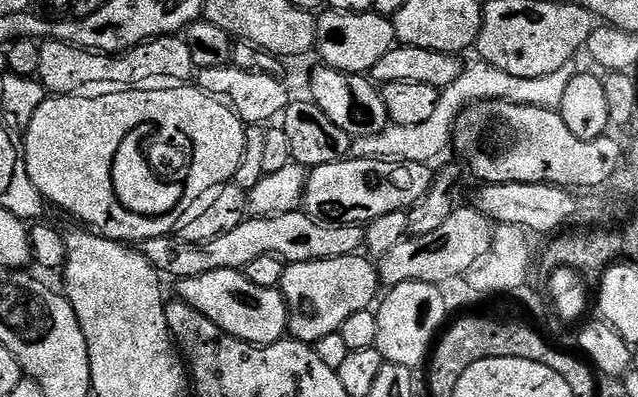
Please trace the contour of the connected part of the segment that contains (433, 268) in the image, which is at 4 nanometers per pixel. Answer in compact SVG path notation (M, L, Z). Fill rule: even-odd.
M465 204L464 207L453 209L450 220L445 220L434 232L429 232L427 236L407 237L404 241L397 244L395 248L390 248L390 252L379 255L378 273L380 281L385 287L391 288L398 284L407 282L425 282L431 286L439 286L440 283L450 280L450 276L465 274L477 265L488 254L492 246L492 235L494 224L482 212L478 212L471 205Z

